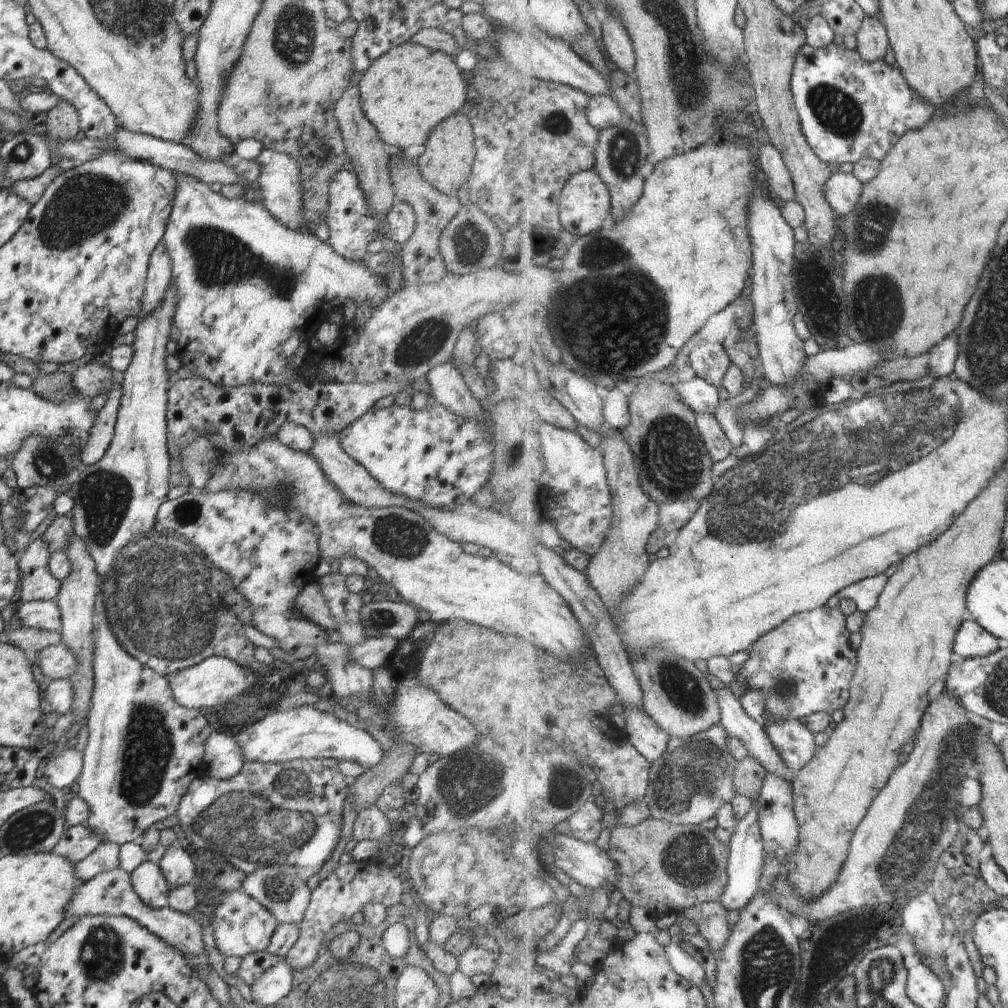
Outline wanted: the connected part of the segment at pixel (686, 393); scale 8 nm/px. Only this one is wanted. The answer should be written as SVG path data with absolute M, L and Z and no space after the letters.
M699 375L686 384L677 384L676 389L680 390L682 400L688 406L692 406L697 414L715 414L725 396L723 390L714 384L709 384Z

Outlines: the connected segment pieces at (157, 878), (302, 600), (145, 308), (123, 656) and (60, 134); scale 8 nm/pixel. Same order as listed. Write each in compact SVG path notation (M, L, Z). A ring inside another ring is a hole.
M143 862L131 873L131 884L136 895L150 908L165 908L170 887L160 868L152 862Z
M316 581L309 583L306 589L294 598L294 610L302 616L302 619L310 620L324 631L336 630L336 622L330 616L330 610Z
M161 241L150 256L145 292L142 296L138 318L148 316L150 312L154 312L162 304L164 294L166 294L166 290L168 290L172 282L170 258L168 257L164 242Z
M102 586L96 594L95 650L93 656L94 688L91 708L88 713L88 744L84 752L82 774L74 787L78 797L88 806L90 817L85 825L100 836L103 842L112 842L119 847L127 842L140 841L154 823L176 815L180 800L188 792L190 782L206 777L208 764L204 761L205 745L212 733L203 711L188 709L176 704L166 677L143 666L134 656L124 650L112 632L108 622Z
M60 100L60 104L46 114L43 128L52 140L66 142L66 140L75 139L81 130L76 108L70 102Z

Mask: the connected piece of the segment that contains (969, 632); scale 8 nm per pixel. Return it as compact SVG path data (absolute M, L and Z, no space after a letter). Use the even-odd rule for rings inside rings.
M971 616L962 624L954 642L954 653L968 658L988 657L1000 650L1000 638L991 634Z

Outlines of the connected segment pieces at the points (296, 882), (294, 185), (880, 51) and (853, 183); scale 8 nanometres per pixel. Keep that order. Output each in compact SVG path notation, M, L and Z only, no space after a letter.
M270 864L262 866L256 872L248 874L242 882L241 892L254 898L267 912L270 912L278 924L298 925L305 916L311 900L311 890L307 882L300 880L298 869L288 864Z
M263 149L255 159L262 168L260 168L260 176L258 184L264 195L263 204L266 210L282 222L287 228L298 232L302 222L304 222L304 206L302 206L302 182L300 182L300 164L290 158L284 152L273 152L269 149Z
M868 15L857 34L857 39L859 41L857 51L868 62L884 60L892 49L888 30L880 17Z
M839 171L833 174L827 185L827 198L836 213L852 214L862 198L864 184L856 178L855 174Z

